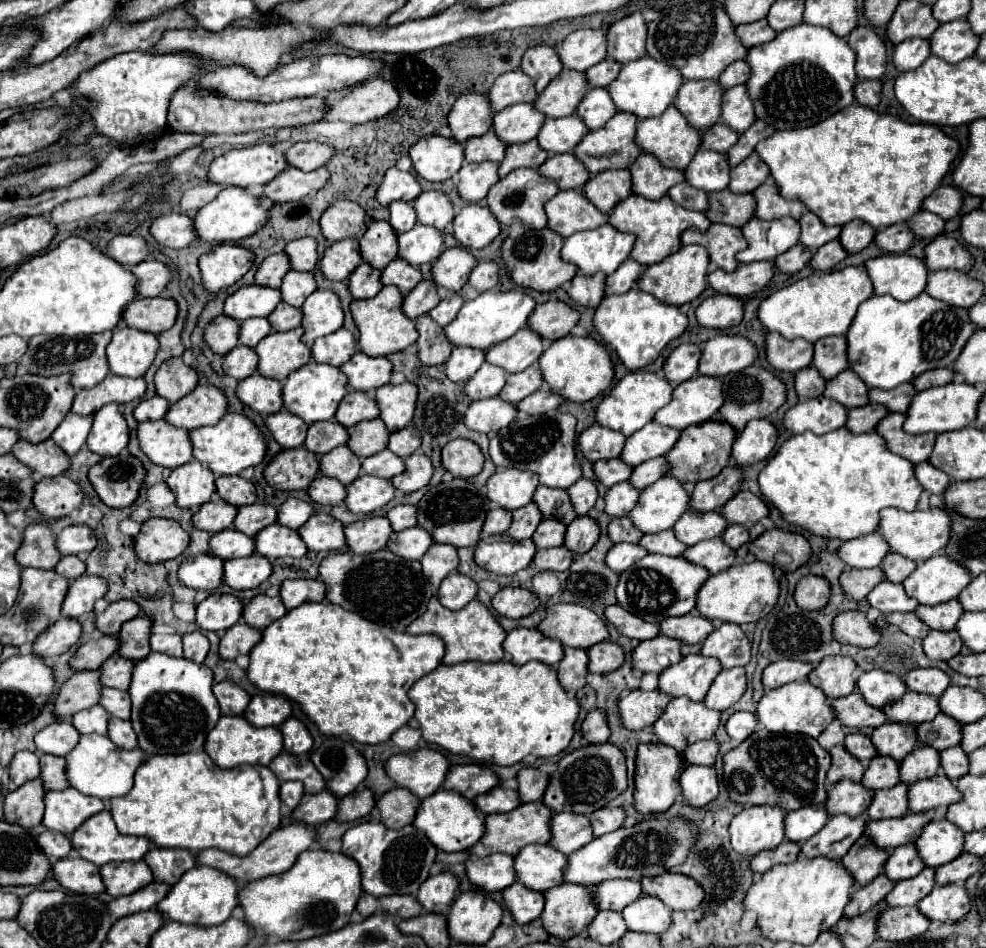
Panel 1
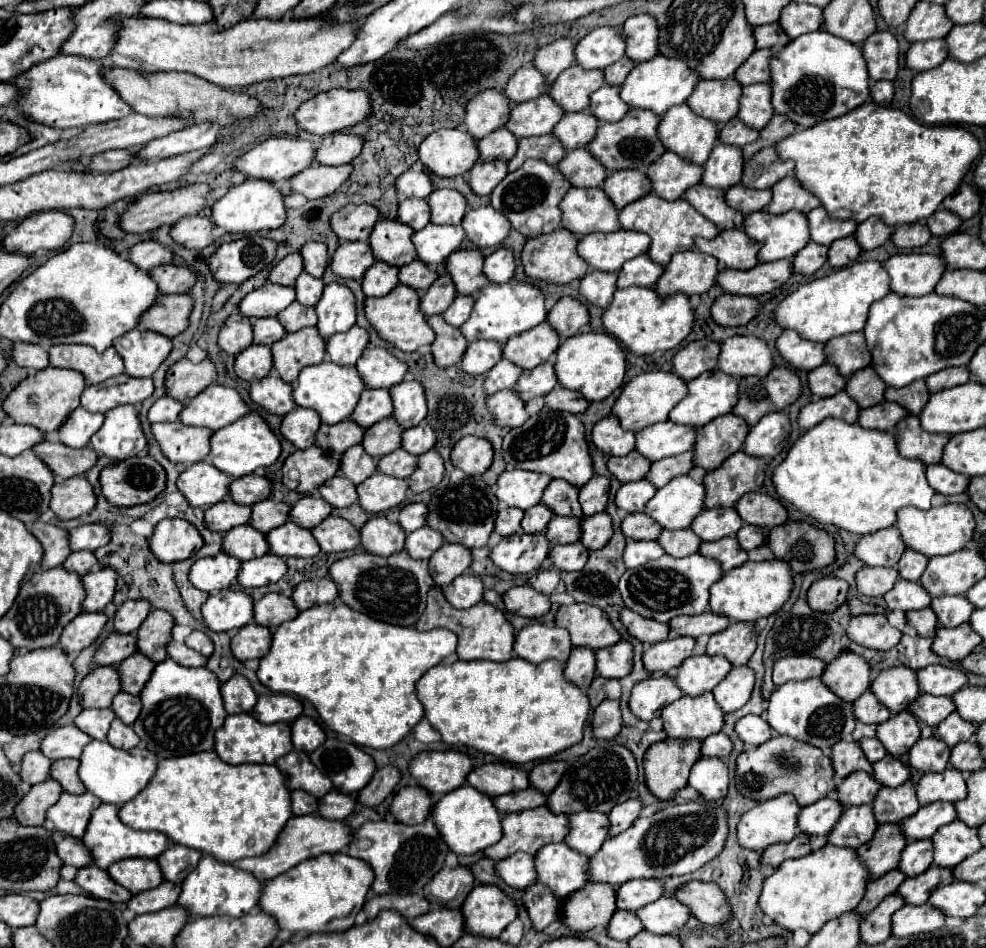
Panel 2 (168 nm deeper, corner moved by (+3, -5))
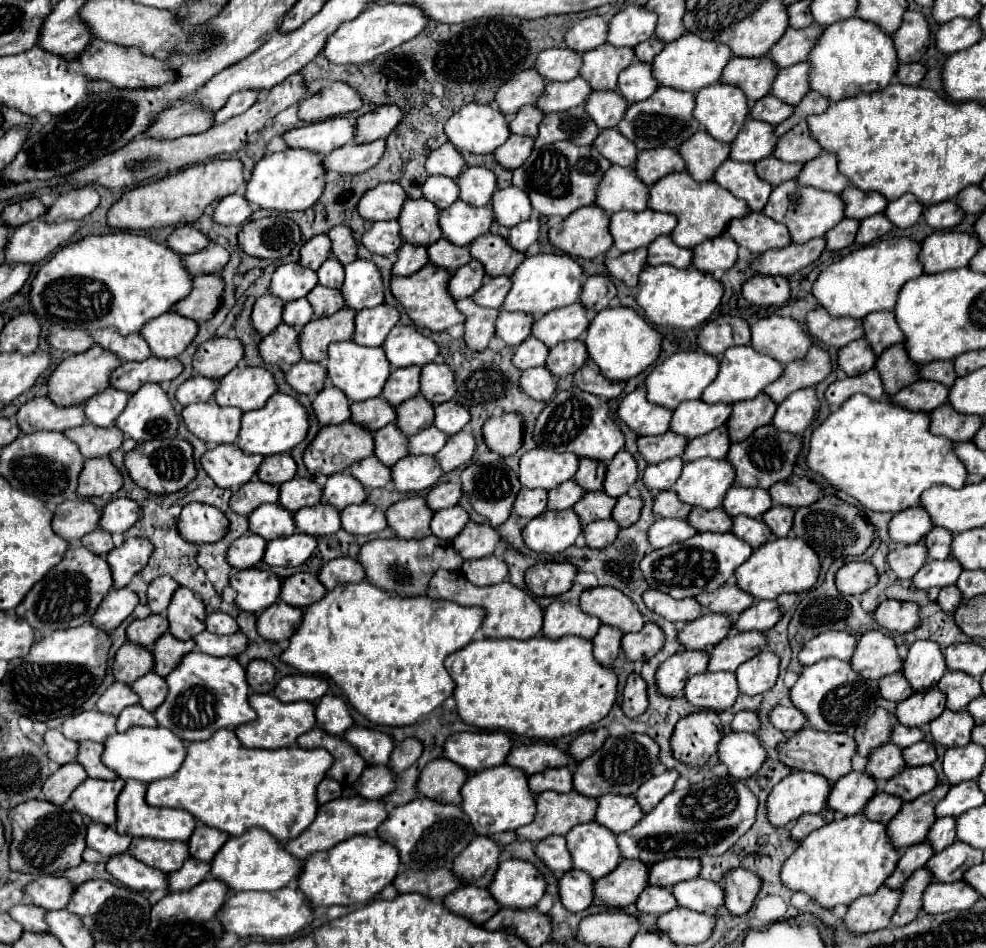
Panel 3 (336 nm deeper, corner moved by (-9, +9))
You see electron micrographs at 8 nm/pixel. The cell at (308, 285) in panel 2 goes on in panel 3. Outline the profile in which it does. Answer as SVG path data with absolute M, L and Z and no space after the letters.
M329 256L323 266L317 270L317 276L319 276L319 284L323 286L329 286L329 288L341 288L343 284L343 264L335 258L335 256Z

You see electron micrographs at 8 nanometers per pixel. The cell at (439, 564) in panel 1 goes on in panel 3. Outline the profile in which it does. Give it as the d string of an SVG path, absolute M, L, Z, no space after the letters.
M469 522L463 532L453 540L453 548L461 558L485 558L493 554L495 546L501 542L499 532L489 524Z

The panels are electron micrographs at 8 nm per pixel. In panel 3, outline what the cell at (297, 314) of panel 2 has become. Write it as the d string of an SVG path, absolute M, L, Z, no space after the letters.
M315 286L309 292L307 300L311 302L311 306L315 310L315 318L331 316L331 314L335 314L337 310L341 310L345 306L341 290L331 290L331 288L325 288L325 286Z

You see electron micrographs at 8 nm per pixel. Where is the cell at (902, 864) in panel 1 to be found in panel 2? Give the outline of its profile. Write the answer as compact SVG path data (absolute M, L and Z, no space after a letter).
M929 840L925 842L907 842L907 846L901 852L901 862L899 870L907 876L919 876L925 872L933 862L933 844Z

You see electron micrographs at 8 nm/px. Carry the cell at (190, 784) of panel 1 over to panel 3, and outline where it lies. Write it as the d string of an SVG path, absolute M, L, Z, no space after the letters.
M217 730L209 740L191 742L185 764L165 780L147 788L151 806L183 808L199 822L239 836L253 826L265 828L281 842L297 838L317 814L317 784L327 776L333 756L325 748L305 750L299 746L279 750L249 750L233 730Z

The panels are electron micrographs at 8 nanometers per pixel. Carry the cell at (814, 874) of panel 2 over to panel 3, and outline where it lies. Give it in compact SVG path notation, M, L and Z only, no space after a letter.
M865 814L837 818L817 832L811 832L797 852L783 864L781 880L791 890L801 890L825 908L851 904L863 894L873 894L895 870L899 850L887 836L883 822L869 820Z

